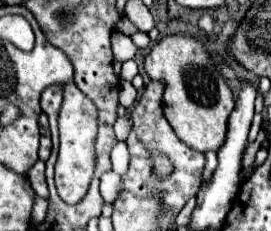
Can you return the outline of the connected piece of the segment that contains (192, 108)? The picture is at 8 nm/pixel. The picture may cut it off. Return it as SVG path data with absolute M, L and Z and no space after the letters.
M168 34L152 46L150 54L144 58L144 70L150 80L164 82L162 112L176 136L194 150L216 152L226 138L234 96L204 44L190 34Z

